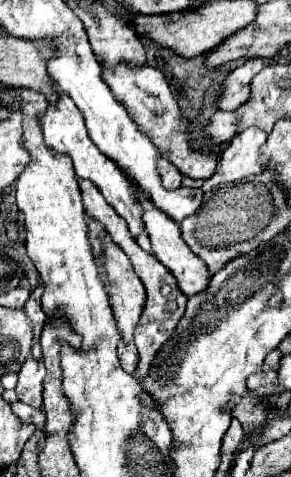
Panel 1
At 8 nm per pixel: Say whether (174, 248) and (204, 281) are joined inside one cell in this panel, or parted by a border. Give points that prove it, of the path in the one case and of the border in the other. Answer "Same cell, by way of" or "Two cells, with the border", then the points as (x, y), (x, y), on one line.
Same cell, by way of (189, 268)

